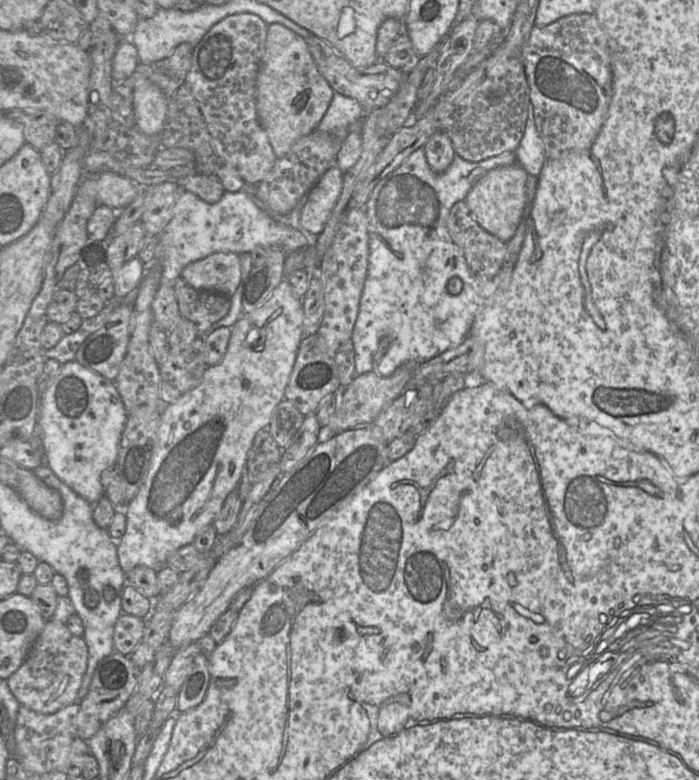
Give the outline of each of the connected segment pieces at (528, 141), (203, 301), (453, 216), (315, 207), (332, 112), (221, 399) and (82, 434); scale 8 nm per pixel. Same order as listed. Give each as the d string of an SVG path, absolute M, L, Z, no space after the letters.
M528 105L528 115L524 135L515 150L517 163L528 175L538 177L546 161L544 144L540 138L533 114L533 106Z
M182 276L173 287L182 317L196 324L198 336L210 333L210 329L224 318L231 306L231 297L221 293L197 290L190 286Z
M465 201L452 206L446 226L473 274L490 278L499 272L505 261L507 244L476 222Z
M333 165L311 189L301 204L300 230L310 236L323 231L342 191L343 175L339 167Z
M334 91L332 101L317 129L342 139L351 129L357 128L356 126L362 122L365 115L366 110L357 100Z
M285 278L273 290L270 297L261 307L249 314L243 314L243 317L232 326L226 354L220 363L211 365L206 369L201 383L197 387L186 392L176 402L164 405L161 413L160 425L156 433L156 443L150 458L146 477L134 498L124 508L124 514L126 515L126 530L121 540L116 541L119 563L125 574L136 566L146 566L155 571L160 570L160 568L166 566L167 559L171 554L182 546L192 544L202 529L208 525L212 525L215 517L221 511L226 497L238 487L255 436L260 430L268 428L272 412L275 407L285 399L285 388L290 374L292 373L300 342L304 337L303 320L304 310L302 299L294 294L288 278Z
M76 360L62 364L59 373L40 395L38 427L44 463L92 505L105 495L101 474L106 469L115 468L119 438L127 416L114 381L85 368Z

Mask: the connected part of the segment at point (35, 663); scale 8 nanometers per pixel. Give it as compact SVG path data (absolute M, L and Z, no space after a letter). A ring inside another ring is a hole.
M47 620L21 666L7 679L7 685L21 706L37 713L52 714L76 702L88 665L88 646L83 637L76 637L65 624Z

